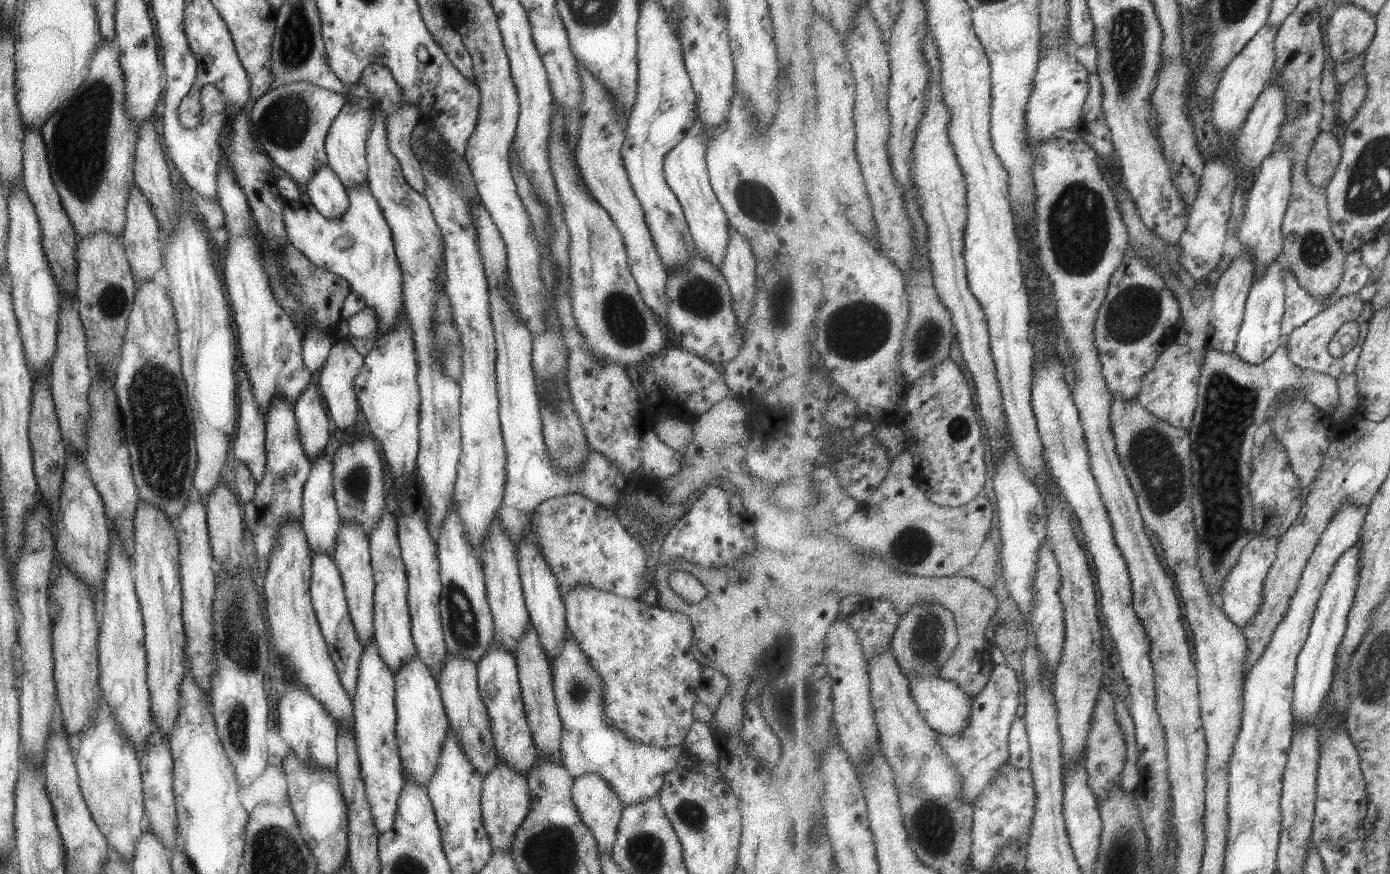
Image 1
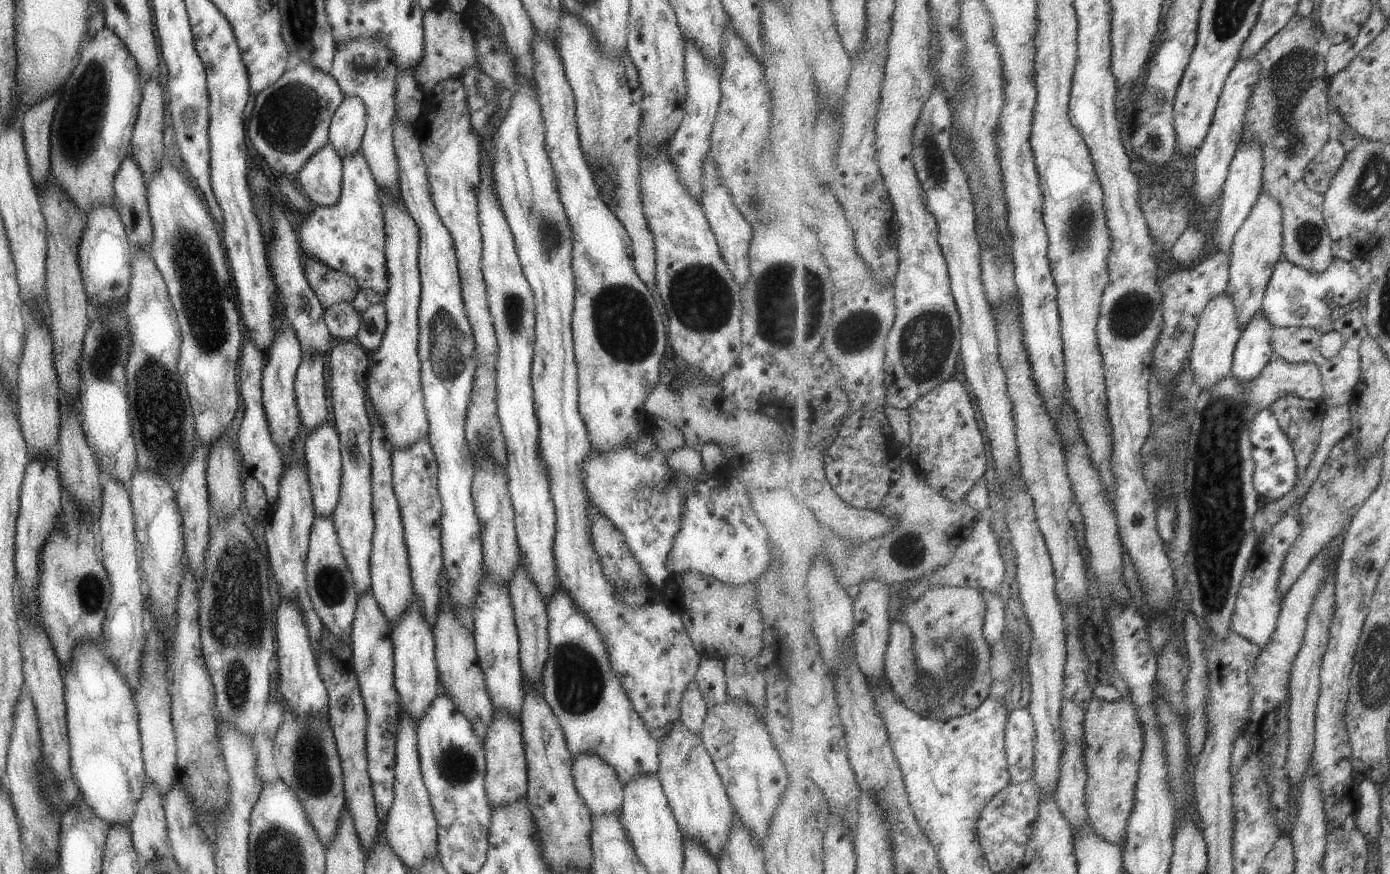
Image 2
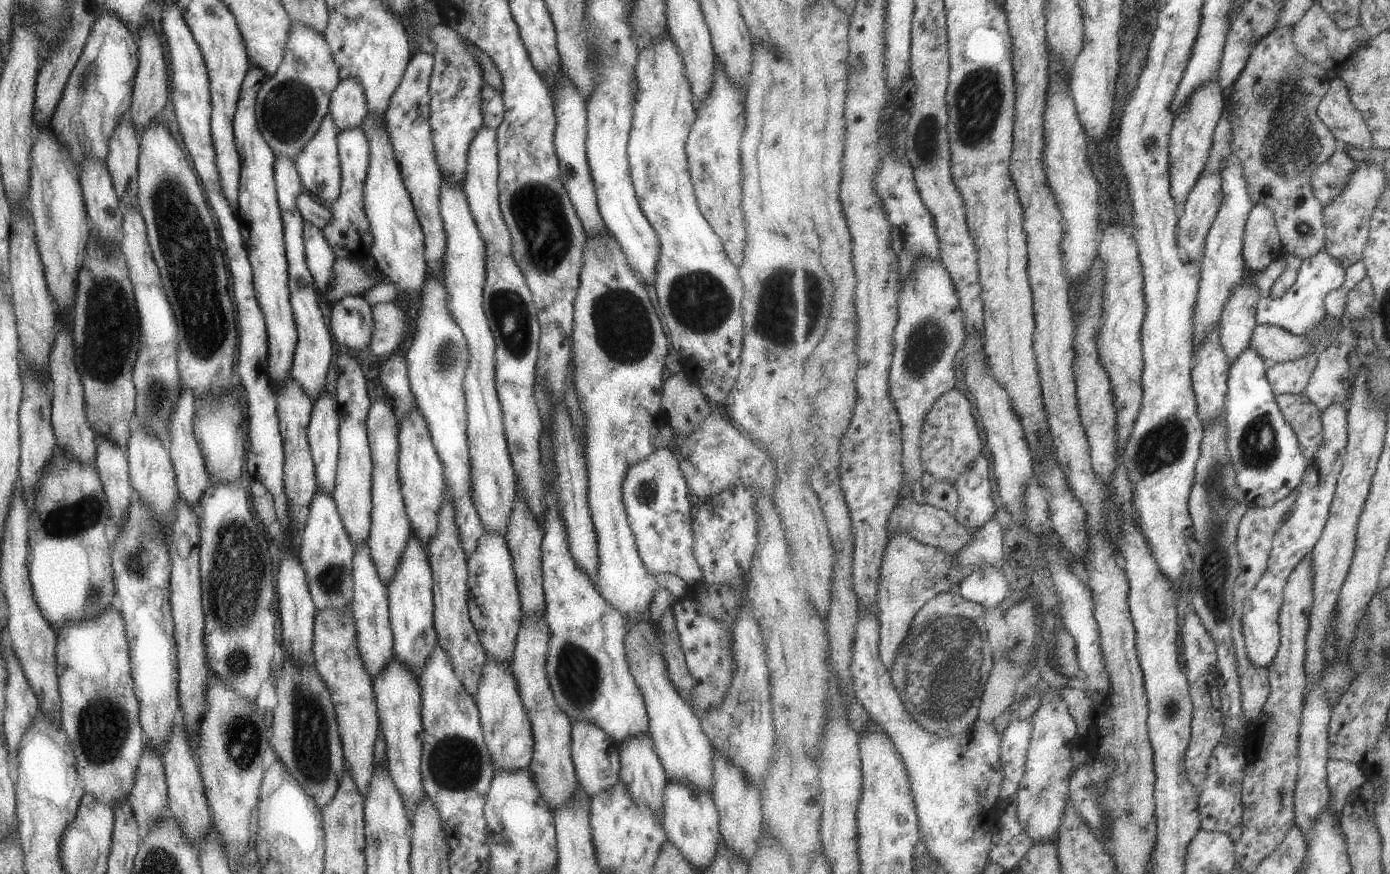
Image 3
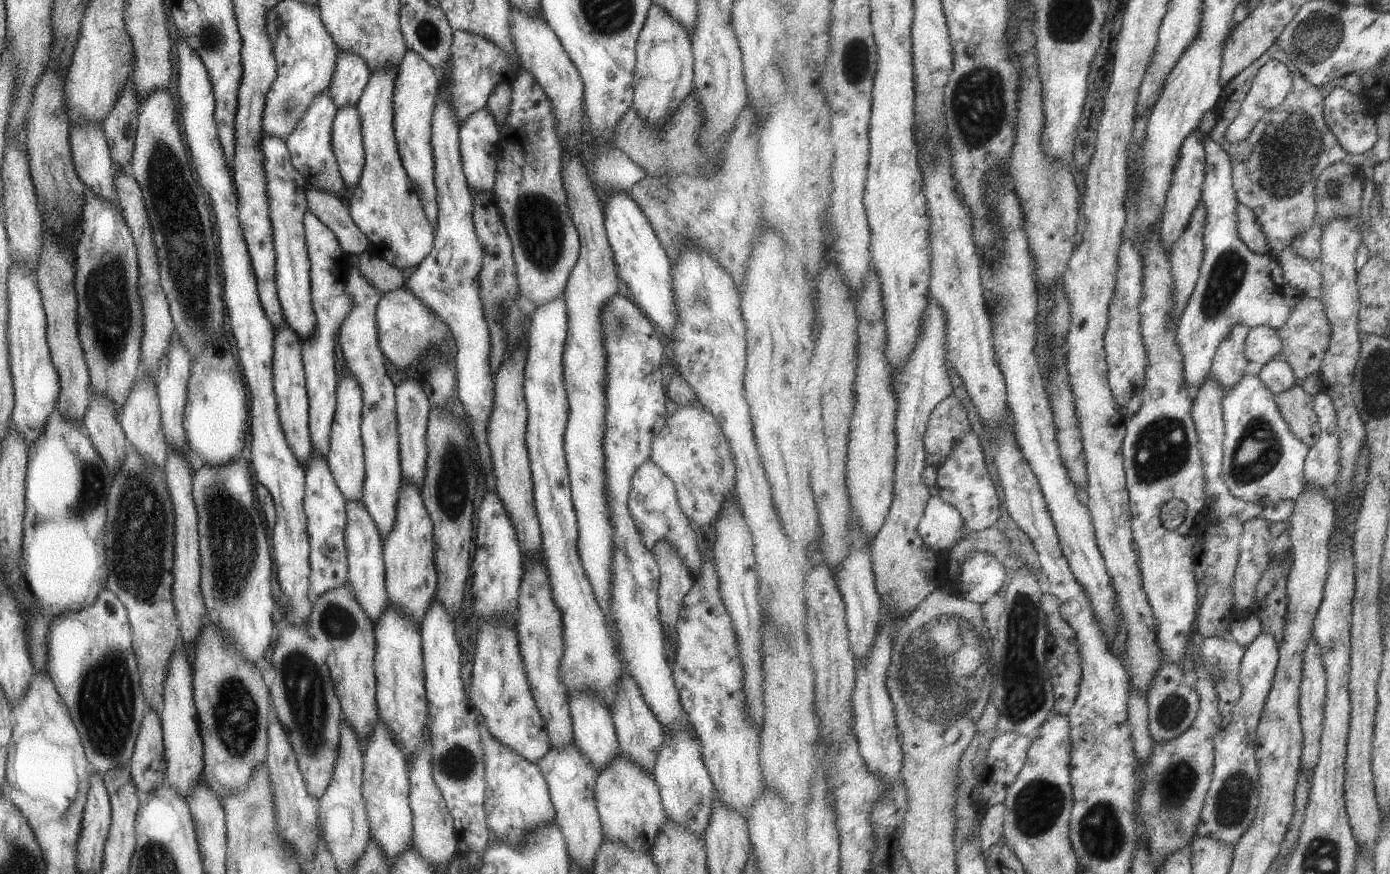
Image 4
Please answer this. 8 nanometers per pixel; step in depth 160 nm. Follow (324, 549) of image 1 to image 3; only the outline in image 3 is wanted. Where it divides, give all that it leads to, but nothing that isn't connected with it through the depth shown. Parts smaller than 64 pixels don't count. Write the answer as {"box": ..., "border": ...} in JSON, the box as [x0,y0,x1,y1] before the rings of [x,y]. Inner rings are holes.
{"box":[306,391,338,498],"border":[[[326,391],[313,401],[306,437],[315,469],[316,488],[332,498],[338,461],[338,416]]]}

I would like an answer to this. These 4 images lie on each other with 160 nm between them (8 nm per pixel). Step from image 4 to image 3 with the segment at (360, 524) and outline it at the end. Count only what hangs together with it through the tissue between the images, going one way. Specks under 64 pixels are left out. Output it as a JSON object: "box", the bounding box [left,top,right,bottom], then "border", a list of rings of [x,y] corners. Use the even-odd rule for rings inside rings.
{"box":[349,543,392,680],"border":[[[365,543],[353,547],[352,554],[352,597],[349,610],[354,618],[356,630],[356,647],[363,663],[365,672],[372,680],[385,668],[392,658],[392,630],[388,619],[387,587],[376,571],[369,556],[369,549]]]}

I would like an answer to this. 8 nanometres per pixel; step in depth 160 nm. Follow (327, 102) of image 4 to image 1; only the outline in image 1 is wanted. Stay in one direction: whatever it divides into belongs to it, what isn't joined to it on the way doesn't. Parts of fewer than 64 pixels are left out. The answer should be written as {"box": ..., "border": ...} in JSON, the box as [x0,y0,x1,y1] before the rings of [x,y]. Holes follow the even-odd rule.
{"box":[305,164,349,220],"border":[[[325,164],[305,183],[310,204],[323,218],[333,220],[343,216],[349,206],[346,188]]]}

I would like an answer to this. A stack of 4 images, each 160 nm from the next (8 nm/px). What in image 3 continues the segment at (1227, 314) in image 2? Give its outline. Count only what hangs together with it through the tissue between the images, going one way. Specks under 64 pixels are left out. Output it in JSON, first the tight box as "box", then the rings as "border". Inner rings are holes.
{"box":[1193,328,1231,428],"border":[[[1219,328],[1215,332],[1211,332],[1209,340],[1205,340],[1205,344],[1201,348],[1194,350],[1195,367],[1193,368],[1194,392],[1196,393],[1197,412],[1201,420],[1204,422],[1204,428],[1211,426],[1213,422],[1225,421],[1225,408],[1228,396],[1228,381],[1231,364],[1229,362],[1228,353],[1225,352],[1223,344],[1221,344],[1219,336]]]}

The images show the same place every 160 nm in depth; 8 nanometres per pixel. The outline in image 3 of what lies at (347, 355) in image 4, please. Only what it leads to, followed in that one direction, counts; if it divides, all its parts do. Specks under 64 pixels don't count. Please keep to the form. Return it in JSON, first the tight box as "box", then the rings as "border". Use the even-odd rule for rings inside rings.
{"box":[329,296,411,586],"border":[[[346,296],[330,305],[329,330],[333,340],[349,348],[366,348],[373,330],[370,304],[361,296]],[[384,395],[382,400],[373,402],[368,408],[366,435],[373,463],[371,479],[372,507],[366,545],[382,584],[387,586],[398,567],[398,560],[405,550],[406,540],[410,536],[411,528],[406,517],[397,476],[398,424],[393,414],[393,409]]]}

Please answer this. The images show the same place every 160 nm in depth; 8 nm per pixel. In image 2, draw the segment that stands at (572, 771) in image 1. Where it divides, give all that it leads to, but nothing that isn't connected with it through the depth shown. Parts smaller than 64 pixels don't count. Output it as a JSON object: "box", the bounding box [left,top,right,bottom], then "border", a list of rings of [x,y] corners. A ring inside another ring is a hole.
{"box":[540,582,658,788],"border":[[[556,582],[556,588],[550,596],[550,600],[546,604],[546,617],[547,617],[547,640],[548,640],[548,653],[547,658],[542,670],[542,677],[540,683],[542,684],[542,695],[545,702],[550,706],[561,730],[566,742],[567,750],[569,754],[576,755],[577,753],[587,753],[597,755],[600,759],[603,759],[611,768],[614,768],[619,782],[622,784],[622,788],[631,781],[636,775],[648,775],[649,773],[655,773],[658,771],[658,742],[647,732],[644,727],[643,721],[639,718],[639,715],[631,708],[630,700],[627,698],[625,691],[621,688],[620,680],[617,680],[615,673],[609,664],[608,652],[605,650],[600,634],[597,632],[595,625],[582,613],[574,604],[574,602],[568,597],[568,595],[560,588],[559,582]]]}

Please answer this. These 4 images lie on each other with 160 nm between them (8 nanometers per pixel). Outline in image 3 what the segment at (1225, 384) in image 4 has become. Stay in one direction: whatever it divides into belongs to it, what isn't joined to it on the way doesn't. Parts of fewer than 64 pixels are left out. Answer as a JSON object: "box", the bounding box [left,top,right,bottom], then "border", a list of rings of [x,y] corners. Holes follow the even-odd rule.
{"box":[1219,284,1259,365],"border":[[[1243,284],[1237,292],[1233,292],[1232,299],[1225,306],[1219,336],[1231,365],[1252,345],[1254,329],[1259,324],[1256,318],[1257,302],[1259,290],[1251,284]]]}

